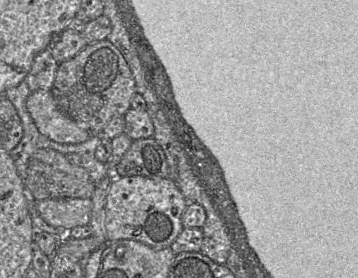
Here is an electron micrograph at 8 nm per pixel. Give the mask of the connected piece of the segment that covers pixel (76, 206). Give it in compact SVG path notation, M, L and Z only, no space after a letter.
M91 198L45 199L36 201L35 206L47 224L61 231L70 231L90 222Z

